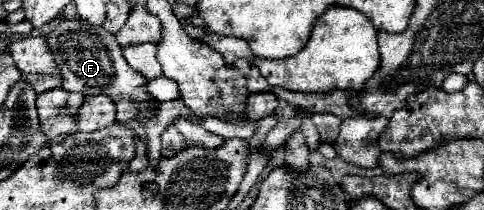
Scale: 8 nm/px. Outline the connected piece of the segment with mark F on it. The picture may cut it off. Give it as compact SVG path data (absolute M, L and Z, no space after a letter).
M61 20L53 32L47 34L47 46L55 56L57 66L63 70L63 88L71 92L85 92L95 96L99 92L111 96L117 106L117 122L149 122L157 116L157 100L147 92L147 80L135 72L121 54L121 46L111 32L103 26L87 24L85 20Z

